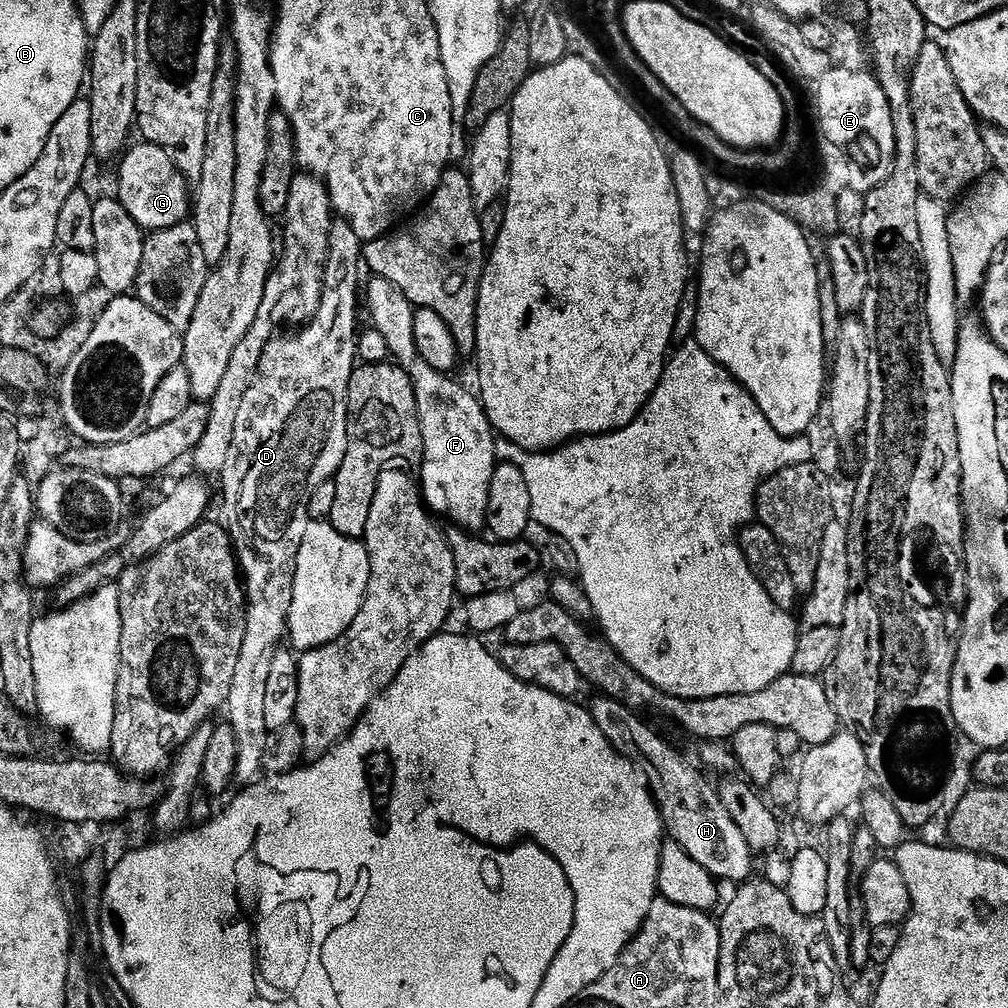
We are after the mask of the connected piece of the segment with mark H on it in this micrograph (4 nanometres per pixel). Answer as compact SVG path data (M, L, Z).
M603 694L595 698L597 700L590 704L590 711L598 730L606 734L617 752L631 762L648 785L656 807L660 810L660 817L664 820L667 835L717 881L747 881L753 875L754 853L746 838L742 838L742 830L738 830L730 814L726 814L717 785L711 784L703 776L705 773L695 763L692 765L678 749L671 748L646 721L639 720L644 718L633 709L625 708L621 701L612 700Z

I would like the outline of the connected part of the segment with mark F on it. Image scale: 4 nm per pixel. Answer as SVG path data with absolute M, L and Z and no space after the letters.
M372 278L372 281L367 281L366 284L366 300L368 296L368 312L372 315L372 320L370 320L371 327L378 330L378 334L382 334L382 339L386 342L388 347L388 355L399 367L404 369L404 373L412 379L412 389L414 390L414 398L416 399L416 413L420 419L420 429L422 430L422 442L424 443L424 451L422 453L422 461L424 460L424 465L420 468L420 476L418 475L418 484L422 489L422 500L425 505L437 517L449 516L454 523L457 524L457 529L467 530L469 533L476 534L479 533L479 528L483 529L488 523L488 503L490 502L490 478L494 478L494 470L498 463L496 459L496 442L498 439L497 433L494 431L491 422L488 421L488 415L484 412L484 406L480 403L479 399L475 395L472 396L459 384L458 381L452 380L451 375L434 370L434 366L430 366L422 358L422 354L418 354L418 346L414 342L414 318L416 317L416 308L412 303L406 298L406 294L402 294L402 290L398 290L398 286L394 286L394 282L383 278Z

